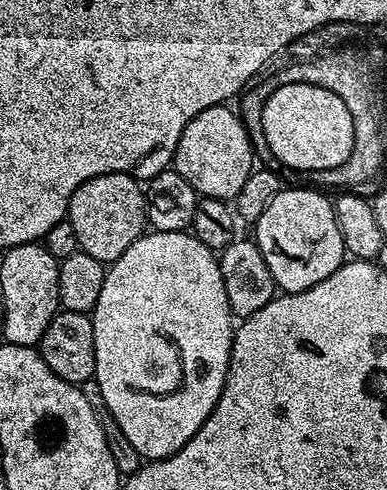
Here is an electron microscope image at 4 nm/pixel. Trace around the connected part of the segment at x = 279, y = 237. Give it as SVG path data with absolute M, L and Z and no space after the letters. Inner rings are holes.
M313 187L282 188L255 222L259 251L263 259L267 259L267 267L278 290L287 293L307 291L315 287L315 283L323 283L323 279L347 260L334 202L315 190Z

